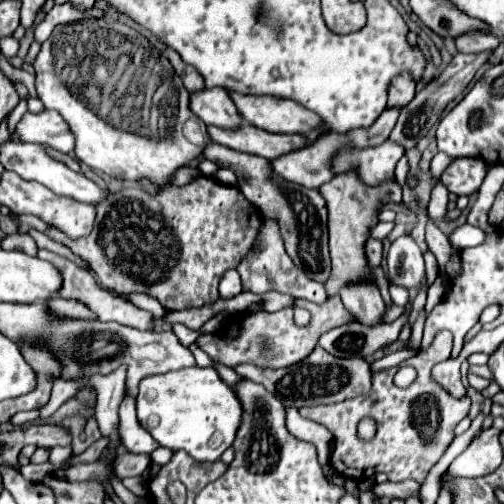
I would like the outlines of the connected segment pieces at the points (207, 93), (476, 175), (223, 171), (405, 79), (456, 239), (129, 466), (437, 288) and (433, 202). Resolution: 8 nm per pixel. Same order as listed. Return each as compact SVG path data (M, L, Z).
M204 88L204 92L192 94L190 108L208 126L238 130L240 126L246 124L240 112L236 112L236 104L232 102L224 88Z
M468 158L454 160L442 174L442 184L458 196L470 196L478 192L482 180L484 180L482 160L468 160Z
M221 168L215 175L210 176L210 178L228 186L235 186L237 184L237 176L229 168Z
M408 74L398 76L396 82L392 82L392 88L388 90L388 108L406 108L414 94L416 94L414 80Z
M462 224L454 230L454 234L450 236L450 242L458 250L470 248L470 246L480 246L480 244L486 242L486 232L482 228L476 228L476 226Z
M120 452L114 458L114 470L116 476L126 478L126 476L142 476L148 466L152 464L150 454L132 454L132 452Z
M440 274L434 283L429 287L425 304L426 316L441 301L444 296L444 290L448 284L448 278L444 274Z
M432 188L430 202L428 202L428 214L434 222L452 222L448 218L448 190L442 188Z

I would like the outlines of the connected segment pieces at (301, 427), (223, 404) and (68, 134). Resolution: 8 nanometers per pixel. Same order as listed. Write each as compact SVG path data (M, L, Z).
M295 407L286 409L286 427L294 437L314 444L318 454L318 461L322 466L330 464L330 448L332 448L332 434L326 426L304 419Z
M182 368L176 372L148 376L140 382L136 398L140 424L152 438L170 450L186 450L198 462L216 462L236 438L242 420L242 402L214 368Z
M46 110L42 114L26 112L16 130L22 142L48 144L64 154L70 154L74 150L74 134L56 110Z

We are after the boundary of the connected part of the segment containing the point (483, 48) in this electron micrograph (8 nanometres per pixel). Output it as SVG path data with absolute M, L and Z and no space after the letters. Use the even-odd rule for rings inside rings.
M468 32L460 38L456 38L456 48L462 54L476 54L476 52L494 52L500 46L500 38L494 34L480 34L480 32Z

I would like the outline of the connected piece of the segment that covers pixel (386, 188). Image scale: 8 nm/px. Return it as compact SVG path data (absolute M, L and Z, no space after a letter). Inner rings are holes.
M348 170L334 176L330 182L318 188L328 206L328 232L330 232L330 256L332 256L332 280L326 282L328 292L334 296L340 288L360 282L376 282L372 266L366 258L366 240L370 238L370 230L378 224L380 208L388 202L400 202L400 198L392 192L402 192L402 186L396 178L386 180L384 184L368 186L360 180L358 172Z

